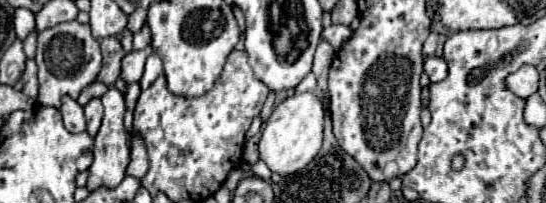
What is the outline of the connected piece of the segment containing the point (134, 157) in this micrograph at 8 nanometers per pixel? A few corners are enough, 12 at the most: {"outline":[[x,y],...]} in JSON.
{"outline":[[131,130],[127,174],[145,174],[149,156],[141,134]]}

